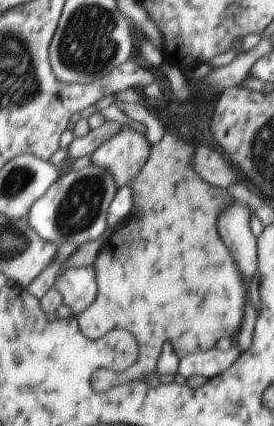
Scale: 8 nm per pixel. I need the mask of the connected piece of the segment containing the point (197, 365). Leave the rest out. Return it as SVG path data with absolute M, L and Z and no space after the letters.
M234 342L226 351L215 347L207 352L188 354L178 360L177 373L186 379L189 376L203 376L210 379L223 374L241 353L239 346Z

